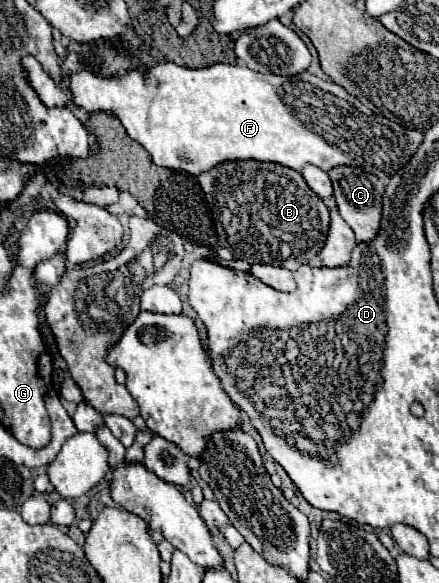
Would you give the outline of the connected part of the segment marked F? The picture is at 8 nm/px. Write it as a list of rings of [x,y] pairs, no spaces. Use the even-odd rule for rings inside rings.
[[[30,54],[22,58],[22,68],[26,72],[26,82],[40,96],[44,106],[76,106],[86,112],[112,112],[120,118],[128,136],[150,152],[156,166],[184,170],[192,176],[200,176],[200,172],[208,172],[216,164],[224,164],[224,160],[260,160],[276,162],[296,172],[302,172],[306,164],[314,164],[324,172],[338,164],[346,164],[384,178],[394,176],[412,158],[422,142],[422,132],[402,128],[400,124],[374,114],[342,86],[334,84],[332,80],[322,80],[310,72],[296,76],[276,76],[260,74],[238,64],[186,68],[162,60],[146,68],[130,68],[122,76],[100,76],[88,70],[80,70],[70,72],[68,76],[60,76],[60,80],[52,80],[52,76],[44,72],[42,64]]]

